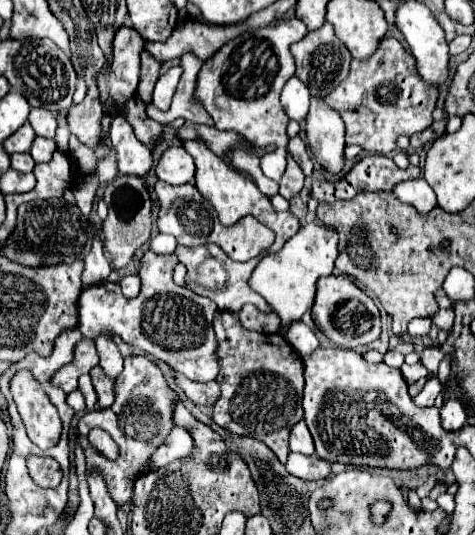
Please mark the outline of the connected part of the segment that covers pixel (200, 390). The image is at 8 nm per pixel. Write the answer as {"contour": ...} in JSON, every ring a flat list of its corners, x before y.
{"contour":[[175,374,177,384,183,388,183,392,197,404,197,406,211,406,215,404,215,398,219,396,217,382,191,382,189,378,183,378,183,374]]}

